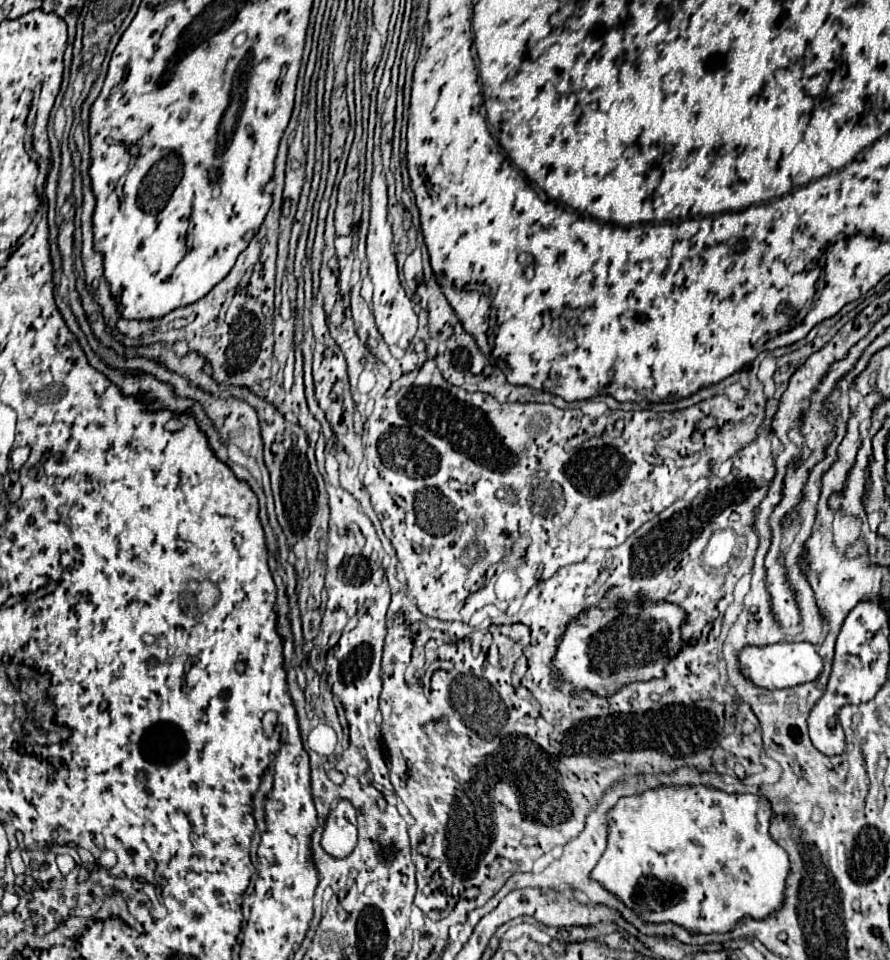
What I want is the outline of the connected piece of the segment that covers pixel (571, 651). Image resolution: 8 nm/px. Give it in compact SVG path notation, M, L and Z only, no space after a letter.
M639 598L635 602L619 602L605 610L587 608L575 620L571 620L567 630L561 634L555 656L551 660L551 672L563 692L579 694L583 690L589 690L597 696L613 696L619 688L629 686L633 682L663 678L669 660L675 658L685 646L697 644L693 638L689 642L681 638L681 626L685 622L687 622L687 612L681 606L671 602L651 602L647 598Z

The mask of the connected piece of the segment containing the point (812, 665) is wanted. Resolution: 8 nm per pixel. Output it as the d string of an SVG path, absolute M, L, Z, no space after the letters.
M779 642L779 644L769 644L763 648L757 646L747 646L739 654L739 664L743 674L753 680L757 686L769 688L769 690L781 690L781 688L791 688L799 686L805 682L813 682L821 676L823 672L823 658L819 656L815 644L811 642Z

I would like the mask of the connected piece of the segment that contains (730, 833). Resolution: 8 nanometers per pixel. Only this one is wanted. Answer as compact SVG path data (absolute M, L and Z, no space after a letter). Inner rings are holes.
M657 786L641 794L623 796L607 812L607 850L589 878L599 882L631 910L635 908L643 922L673 922L691 934L731 932L741 918L763 920L783 906L791 868L787 852L769 834L769 820L773 816L771 804L763 796L727 794L711 786ZM641 876L655 876L663 882L679 884L683 888L681 900L667 904L663 910L635 902L633 892Z

